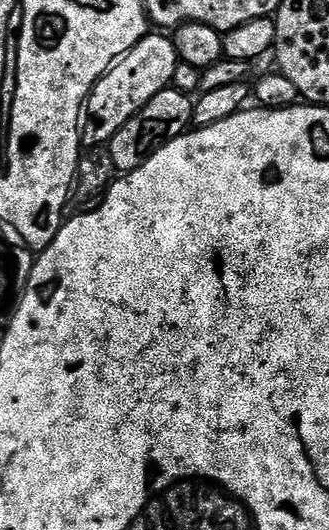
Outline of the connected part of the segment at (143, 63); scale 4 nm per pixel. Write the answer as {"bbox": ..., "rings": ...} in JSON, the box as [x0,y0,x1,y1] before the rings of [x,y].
{"bbox":[80,33,179,147],"rings":[[[147,33],[146,37],[141,38],[123,58],[118,59],[106,71],[106,75],[94,85],[94,91],[86,97],[86,103],[82,106],[80,129],[83,147],[106,146],[110,138],[116,136],[116,132],[120,132],[120,128],[124,128],[124,124],[128,124],[128,120],[132,120],[132,116],[136,116],[136,112],[140,112],[140,108],[144,108],[144,104],[148,104],[148,100],[152,100],[152,96],[156,96],[173,83],[176,64],[179,62],[178,53],[173,41],[167,35],[165,38],[162,34],[165,33]]]}

